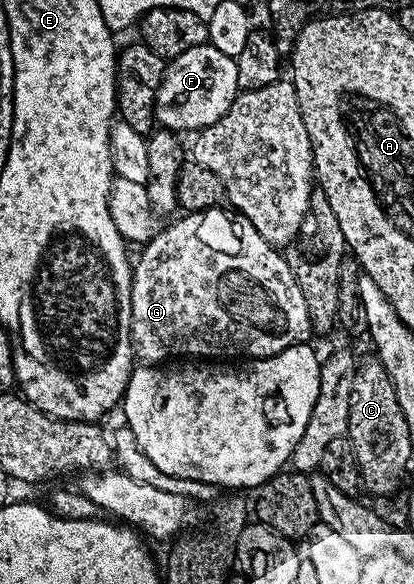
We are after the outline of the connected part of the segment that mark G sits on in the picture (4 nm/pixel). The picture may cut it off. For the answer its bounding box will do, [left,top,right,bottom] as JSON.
[131,208,313,364]

